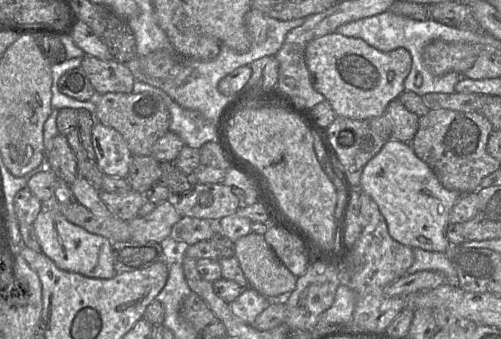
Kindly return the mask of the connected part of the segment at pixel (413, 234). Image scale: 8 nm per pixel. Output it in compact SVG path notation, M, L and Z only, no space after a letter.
M386 141L364 166L359 191L375 201L395 241L411 248L446 252L450 245L445 236L449 215L462 194L444 188L432 169L415 154L411 144Z

